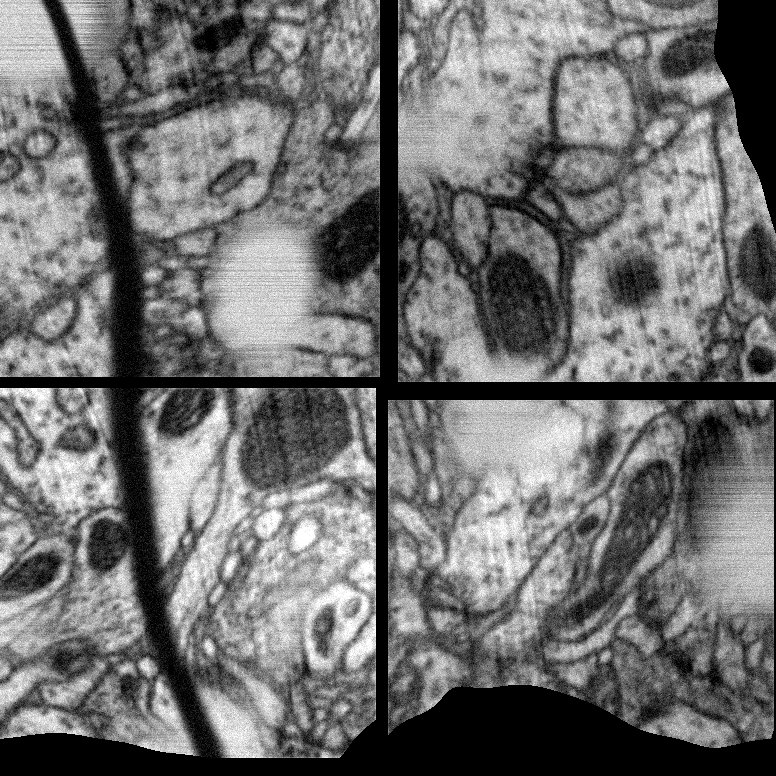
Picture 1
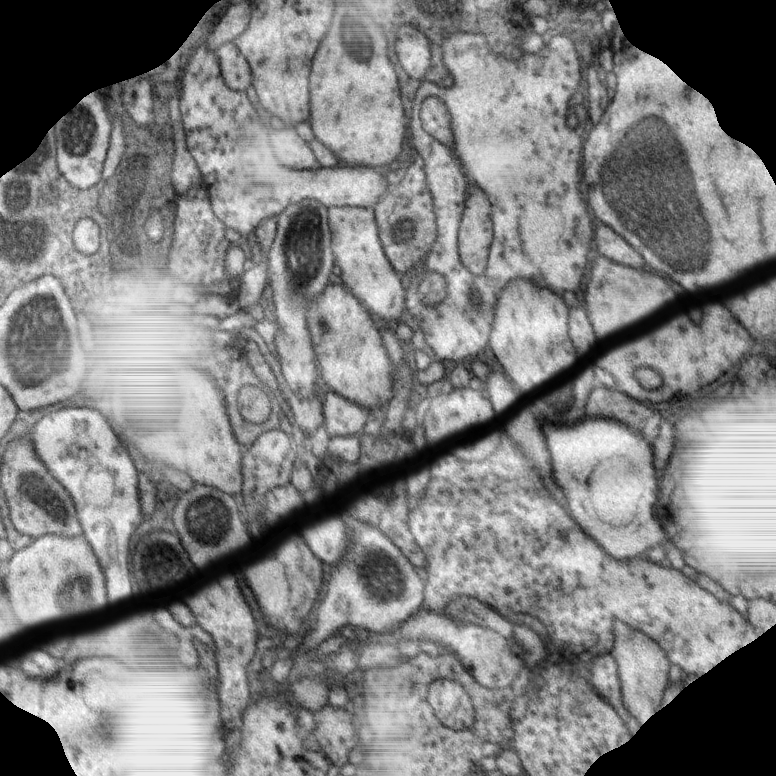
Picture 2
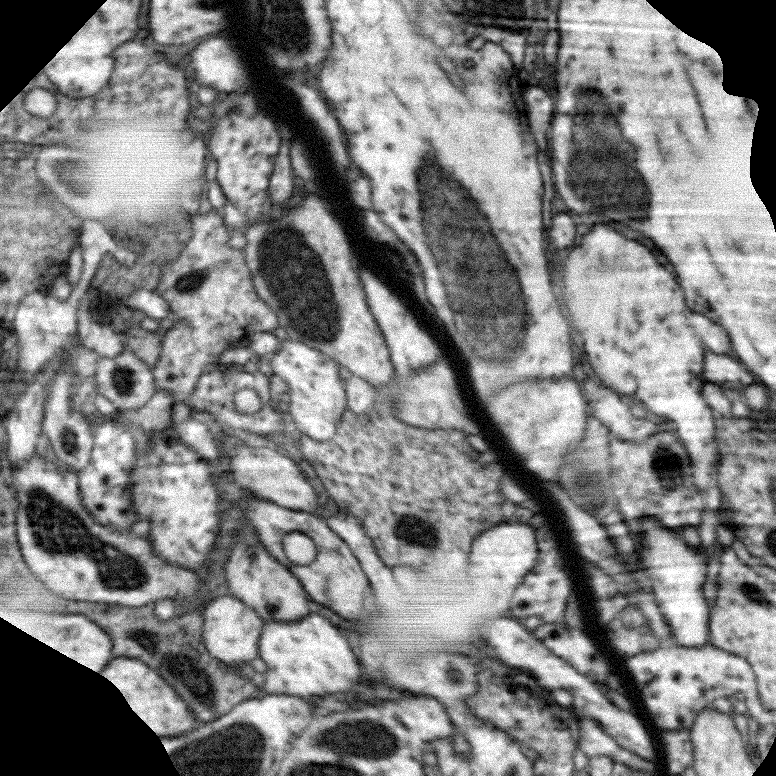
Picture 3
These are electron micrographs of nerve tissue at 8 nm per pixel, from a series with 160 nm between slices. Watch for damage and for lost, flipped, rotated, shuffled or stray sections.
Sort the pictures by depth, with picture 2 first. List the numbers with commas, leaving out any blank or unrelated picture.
2, 3, 1

